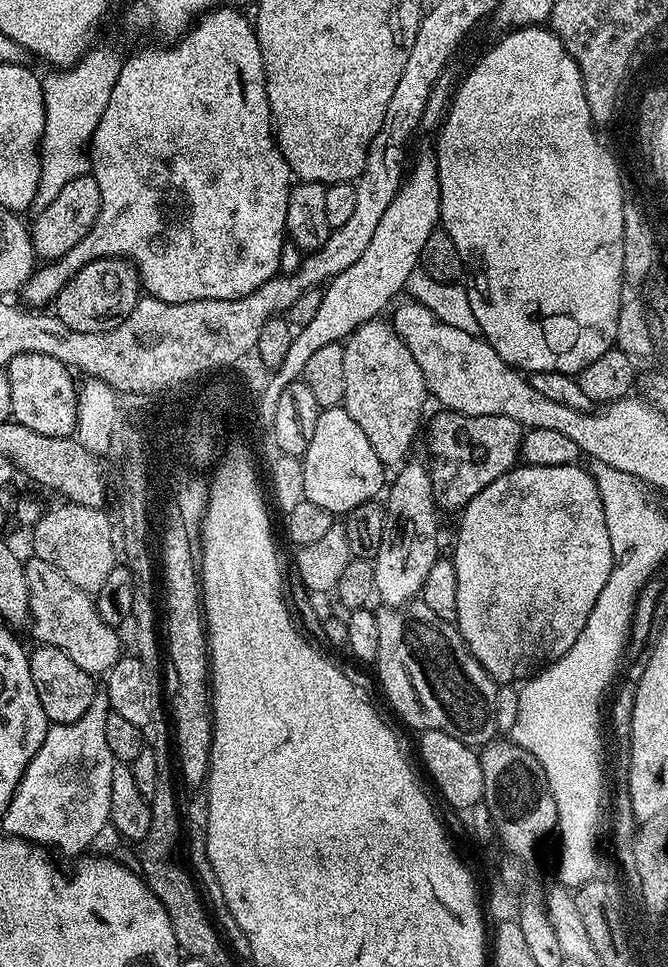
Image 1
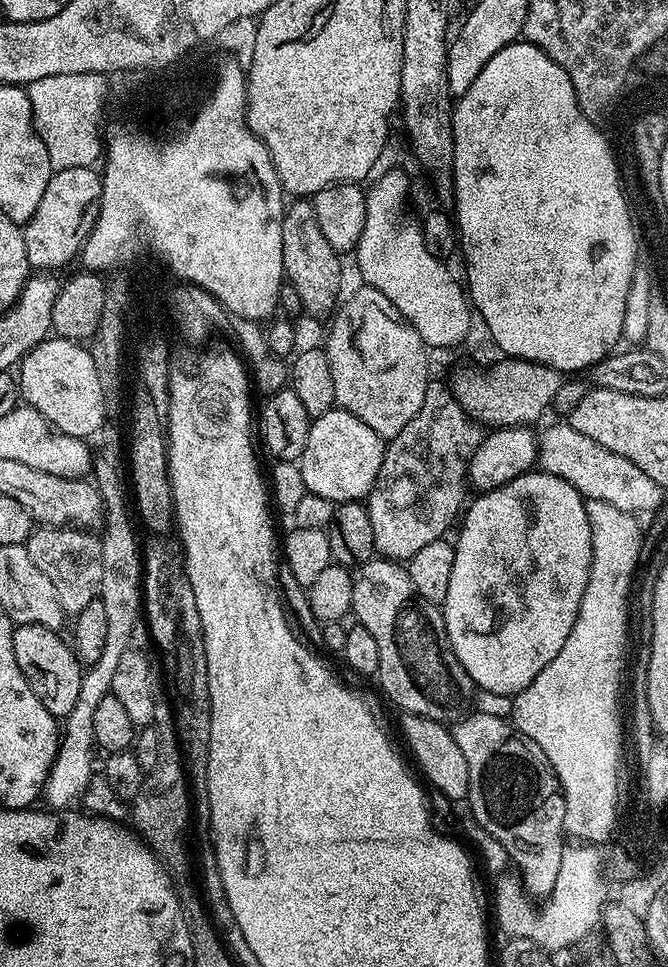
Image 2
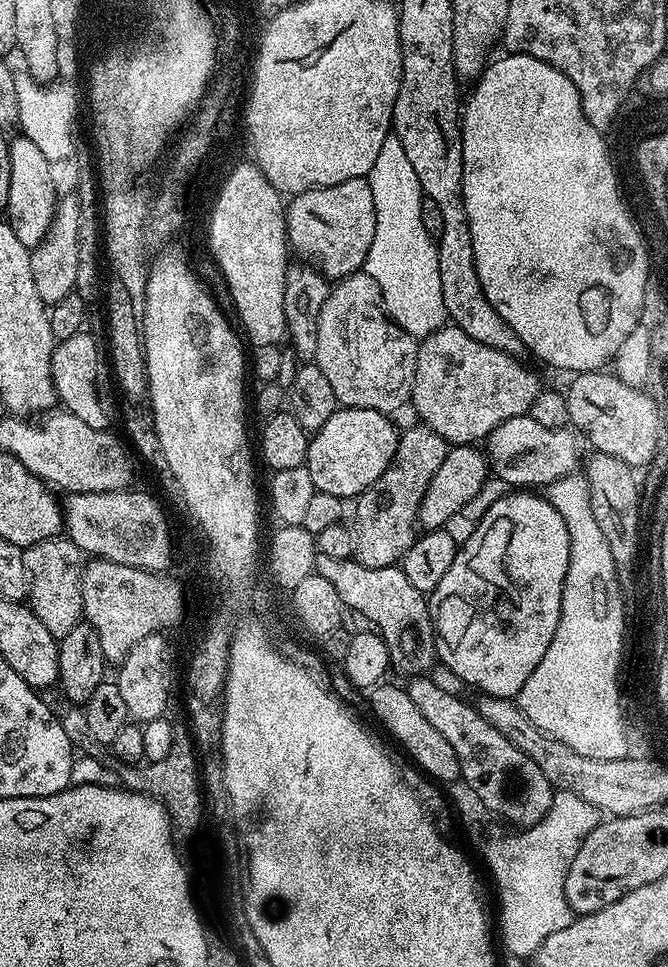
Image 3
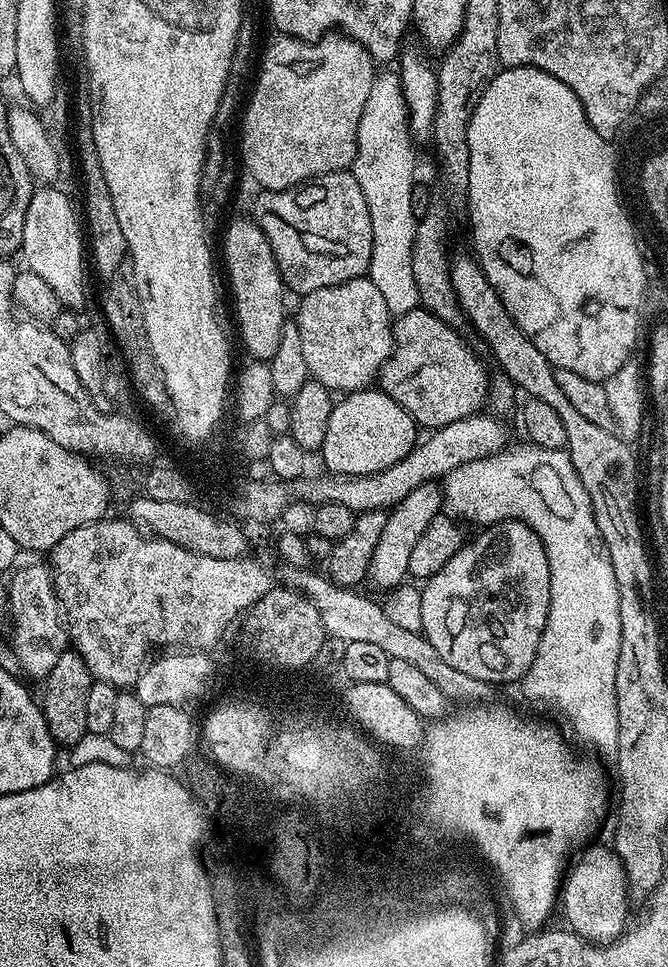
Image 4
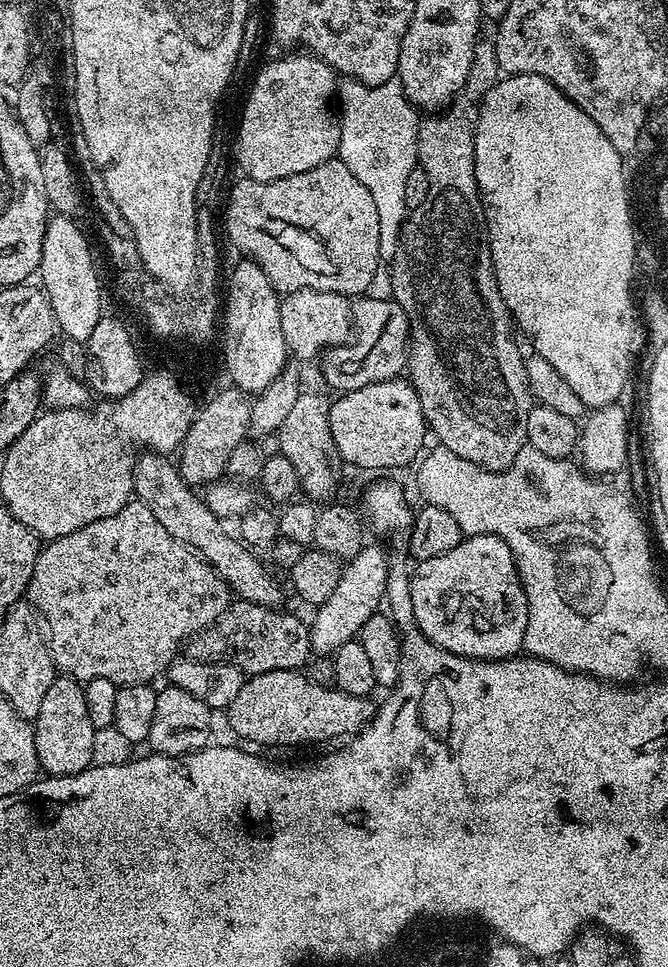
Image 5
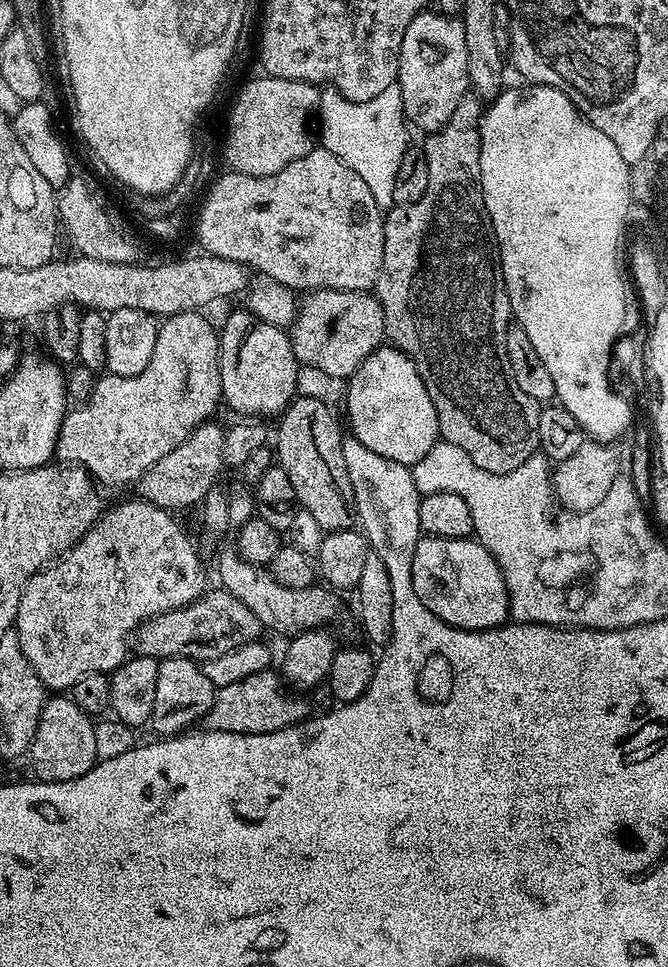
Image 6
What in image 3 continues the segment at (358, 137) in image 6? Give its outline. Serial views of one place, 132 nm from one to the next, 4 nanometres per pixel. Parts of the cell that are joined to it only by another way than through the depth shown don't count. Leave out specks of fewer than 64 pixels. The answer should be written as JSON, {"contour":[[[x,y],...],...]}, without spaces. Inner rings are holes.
{"contour":[[[390,134],[371,172],[366,177],[374,194],[376,229],[370,254],[366,254],[363,271],[378,282],[384,310],[396,325],[410,335],[423,338],[445,327],[448,311],[442,302],[442,274],[438,270],[436,240],[422,226],[422,202],[425,195],[420,190],[418,174],[402,150],[395,134]]]}

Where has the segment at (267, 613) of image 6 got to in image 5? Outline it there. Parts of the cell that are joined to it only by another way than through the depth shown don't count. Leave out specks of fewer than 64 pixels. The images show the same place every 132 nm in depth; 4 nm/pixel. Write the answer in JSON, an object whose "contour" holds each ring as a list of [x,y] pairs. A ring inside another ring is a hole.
{"contour":[[[141,451],[136,457],[136,467],[132,470],[132,487],[135,499],[140,500],[158,518],[163,528],[174,538],[187,544],[193,552],[204,557],[204,560],[215,568],[218,575],[239,599],[254,602],[258,606],[280,608],[283,605],[284,592],[280,584],[264,569],[257,553],[249,548],[243,540],[232,536],[224,529],[225,521],[214,514],[204,504],[199,495],[195,496],[193,485],[186,483],[180,476],[179,467],[172,464],[167,455],[159,452]]]}

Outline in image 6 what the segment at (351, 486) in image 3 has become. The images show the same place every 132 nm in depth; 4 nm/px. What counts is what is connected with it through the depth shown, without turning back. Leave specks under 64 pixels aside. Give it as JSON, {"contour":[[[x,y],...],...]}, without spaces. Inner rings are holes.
{"contour":[[[391,346],[375,348],[362,362],[362,366],[358,366],[356,373],[347,377],[346,384],[348,393],[344,396],[344,408],[348,411],[351,435],[356,436],[362,446],[374,450],[374,454],[382,454],[382,458],[391,458],[393,462],[411,466],[426,458],[428,451],[441,439],[434,402],[430,402],[430,394],[426,394],[426,386],[414,362],[405,352],[399,352]]]}

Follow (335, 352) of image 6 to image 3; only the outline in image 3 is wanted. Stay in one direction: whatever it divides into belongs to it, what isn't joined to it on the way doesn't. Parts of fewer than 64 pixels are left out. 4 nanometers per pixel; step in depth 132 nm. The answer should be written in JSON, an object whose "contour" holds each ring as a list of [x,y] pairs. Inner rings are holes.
{"contour":[[[440,328],[419,341],[410,408],[420,415],[419,423],[423,427],[434,430],[434,434],[442,437],[449,446],[475,445],[495,428],[502,426],[502,422],[528,415],[534,398],[538,398],[542,383],[526,365],[520,363],[524,362],[510,354],[502,354],[502,350],[494,350],[494,346],[482,346],[482,342],[474,342],[474,338],[470,338],[470,334],[460,328]]]}

